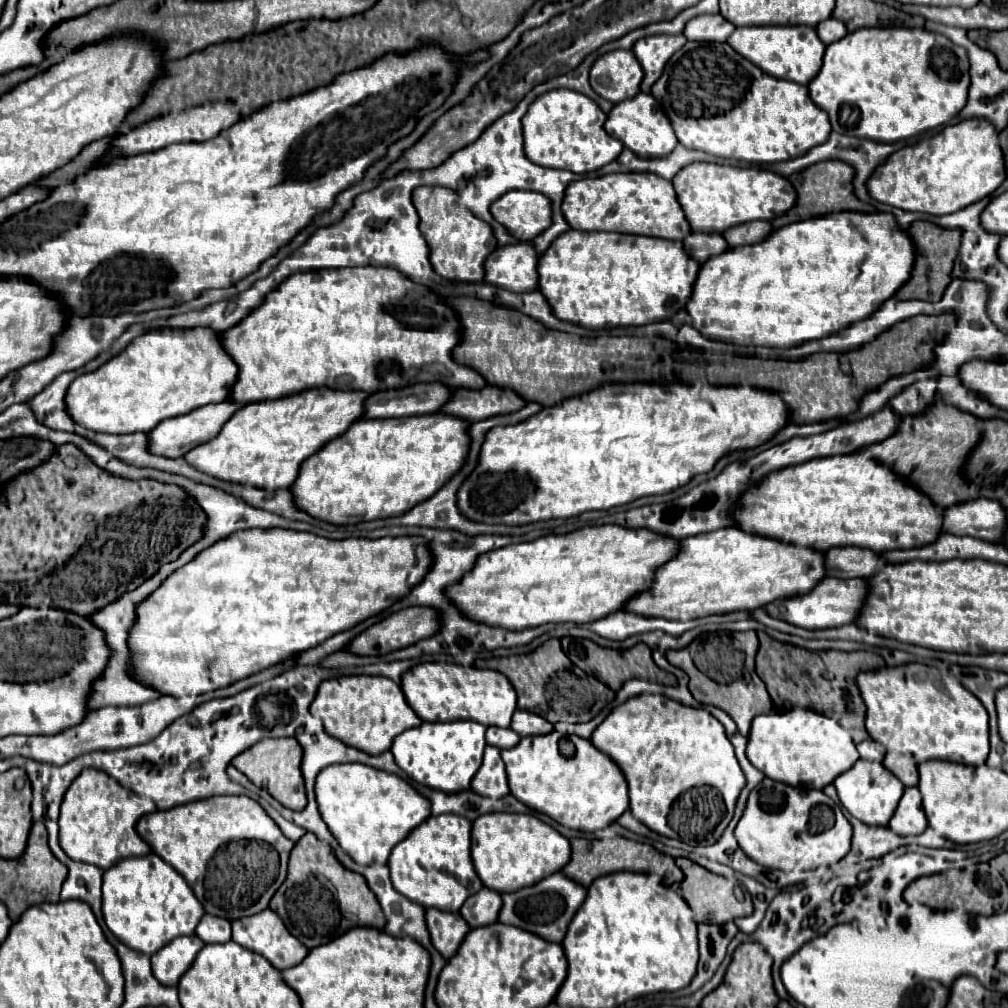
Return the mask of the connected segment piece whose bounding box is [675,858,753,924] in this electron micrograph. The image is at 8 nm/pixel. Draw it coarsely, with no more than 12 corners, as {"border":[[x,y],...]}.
{"border":[[687,858],[677,890],[695,910],[695,922],[725,924],[749,916],[747,892],[733,894],[735,880],[711,874]]}

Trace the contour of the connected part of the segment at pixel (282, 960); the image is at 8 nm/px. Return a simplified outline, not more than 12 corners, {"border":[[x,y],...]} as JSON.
{"border":[[269,908],[233,922],[233,942],[277,970],[307,948]]}

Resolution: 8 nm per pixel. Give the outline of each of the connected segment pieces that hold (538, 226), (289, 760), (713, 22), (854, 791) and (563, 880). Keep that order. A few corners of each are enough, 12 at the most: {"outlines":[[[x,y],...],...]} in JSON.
{"outlines":[[[511,190],[491,216],[521,242],[551,226],[551,202]],[[263,738],[231,764],[291,810],[307,804],[301,746]],[[695,16],[685,38],[725,42],[735,26],[723,16]],[[857,760],[833,784],[865,824],[889,824],[905,786]],[[555,872],[503,894],[499,922],[561,942],[587,890]]]}

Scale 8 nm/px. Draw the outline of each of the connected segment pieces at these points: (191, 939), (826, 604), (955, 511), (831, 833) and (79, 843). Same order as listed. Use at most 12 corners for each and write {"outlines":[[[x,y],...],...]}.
{"outlines":[[[179,936],[151,956],[161,984],[177,986],[203,942]],[[823,578],[811,592],[767,604],[807,630],[855,622],[867,582]],[[997,500],[943,508],[943,532],[1003,542],[1007,516]],[[765,778],[735,828],[773,870],[815,870],[851,848],[821,790]],[[99,770],[61,804],[59,846],[107,870],[151,848],[143,808]]]}

